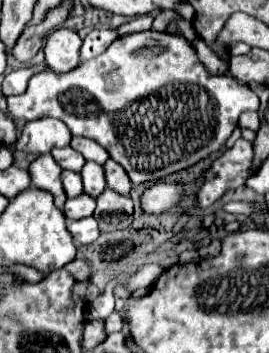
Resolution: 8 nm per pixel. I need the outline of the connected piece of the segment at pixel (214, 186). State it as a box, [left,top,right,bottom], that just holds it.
[196,139,252,209]

